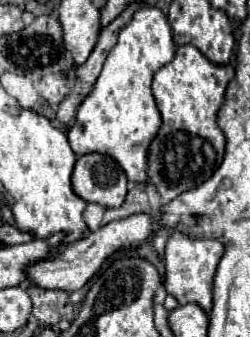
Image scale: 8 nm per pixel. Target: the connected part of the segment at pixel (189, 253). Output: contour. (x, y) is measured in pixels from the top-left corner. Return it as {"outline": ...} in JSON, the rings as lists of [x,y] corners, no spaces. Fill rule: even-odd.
{"outline":[[[174,230],[168,238],[166,254],[164,254],[166,292],[172,294],[180,304],[194,302],[200,308],[204,308],[206,312],[210,312],[210,308],[212,308],[212,280],[214,280],[218,262],[224,256],[224,252],[226,252],[224,244],[216,238],[192,238],[186,232]]]}

